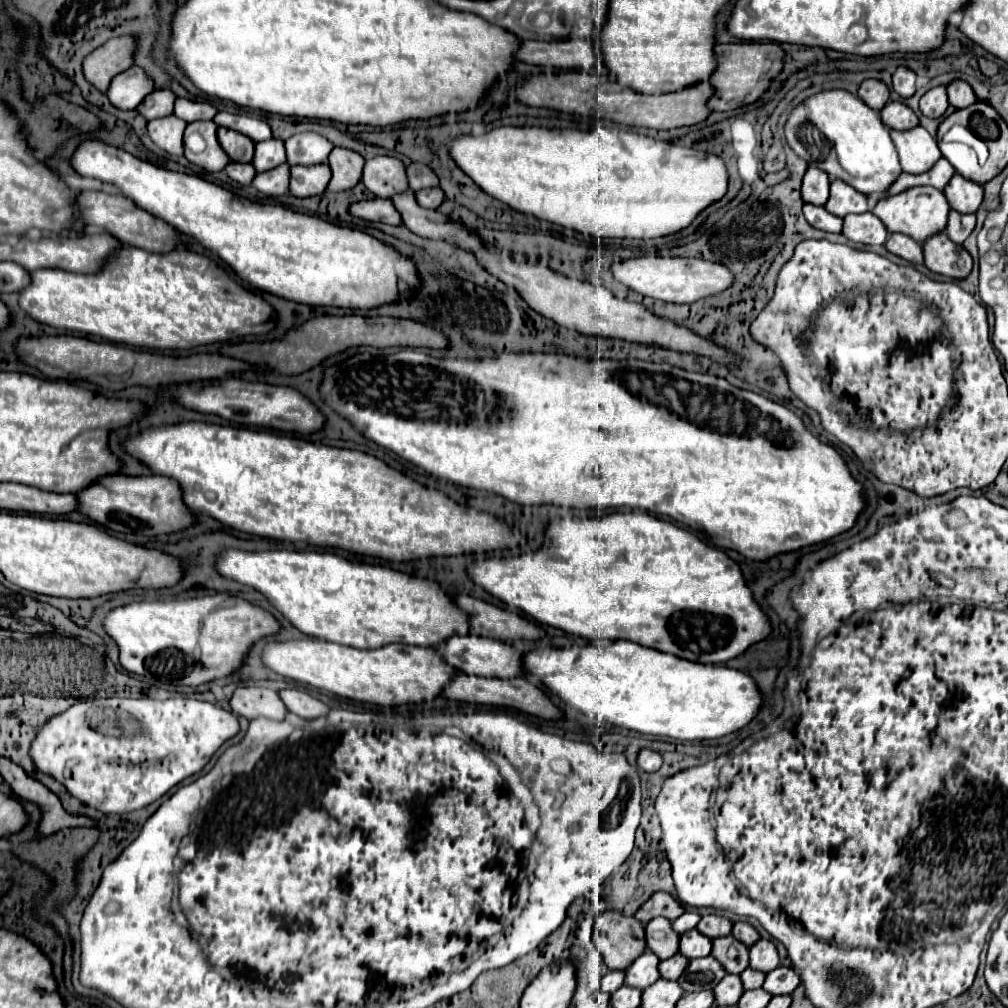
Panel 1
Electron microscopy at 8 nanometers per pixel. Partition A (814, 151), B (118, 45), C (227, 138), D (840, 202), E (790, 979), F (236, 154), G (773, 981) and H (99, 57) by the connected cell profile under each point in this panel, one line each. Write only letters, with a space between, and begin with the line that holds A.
A
B H
C F
D
E G

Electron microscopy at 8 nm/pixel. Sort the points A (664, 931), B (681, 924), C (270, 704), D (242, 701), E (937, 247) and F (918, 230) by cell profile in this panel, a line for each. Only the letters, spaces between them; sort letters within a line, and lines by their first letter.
A
B
C D
E
F

